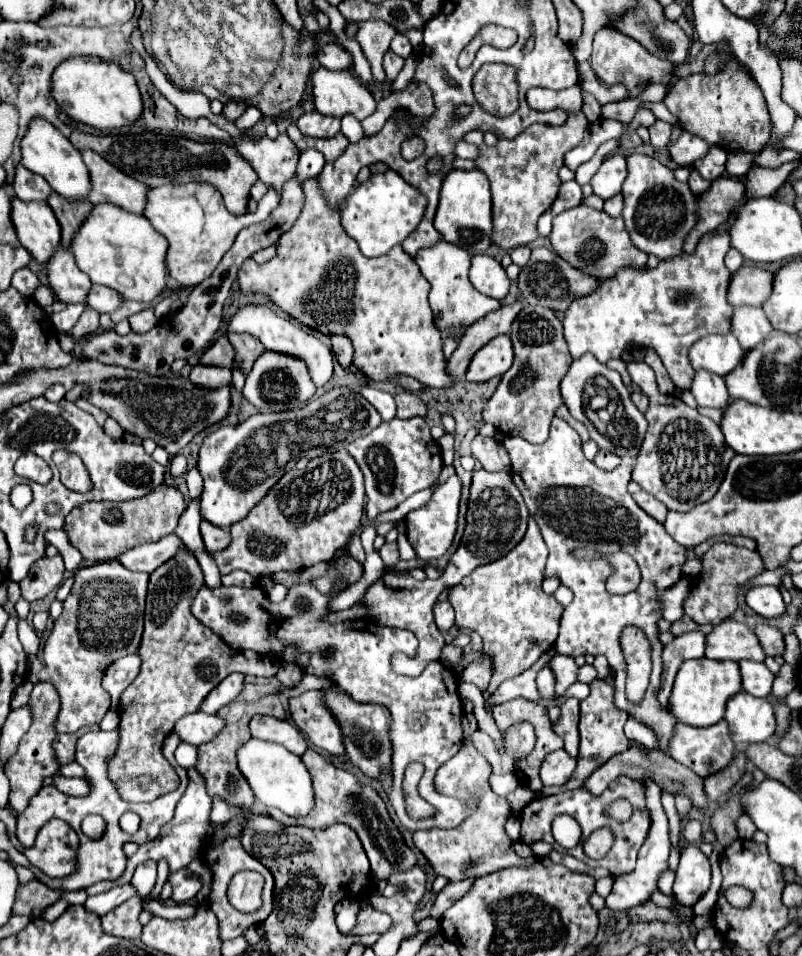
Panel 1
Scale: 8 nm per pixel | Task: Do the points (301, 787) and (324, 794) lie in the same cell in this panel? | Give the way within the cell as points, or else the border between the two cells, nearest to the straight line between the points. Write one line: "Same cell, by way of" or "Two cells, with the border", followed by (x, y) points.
Two cells, with the border (261, 806), (279, 809), (281, 812), (292, 817), (306, 816), (310, 809), (313, 809), (314, 790), (311, 775), (305, 764), (303, 764), (301, 757)

